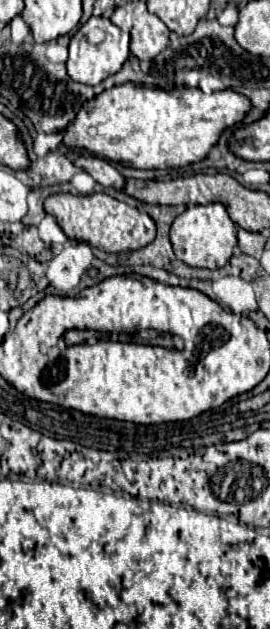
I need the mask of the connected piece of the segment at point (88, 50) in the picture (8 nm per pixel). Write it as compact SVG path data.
M91 17L87 23L79 27L79 31L71 37L69 43L69 59L67 73L73 81L85 85L99 85L105 77L117 73L125 59L130 56L130 34L115 27L108 18Z

